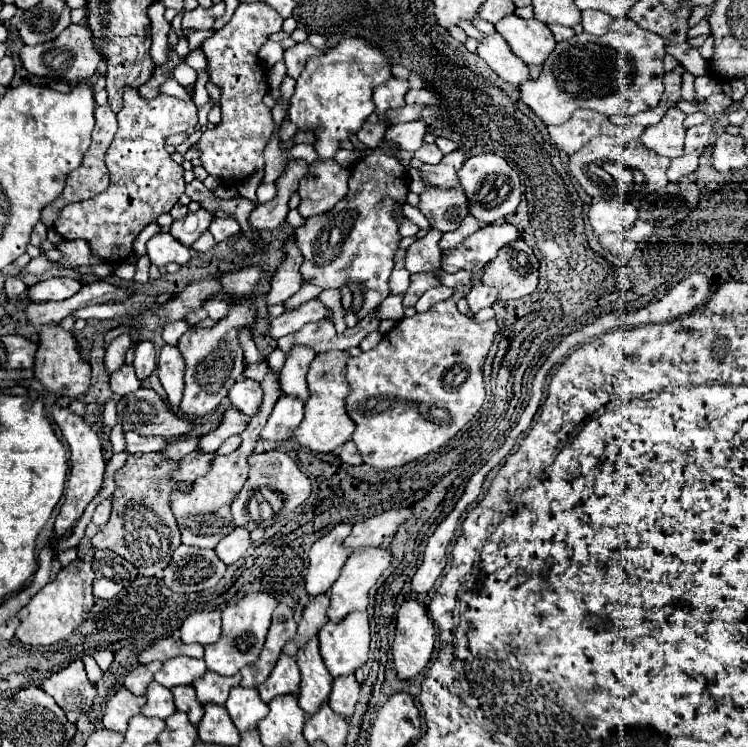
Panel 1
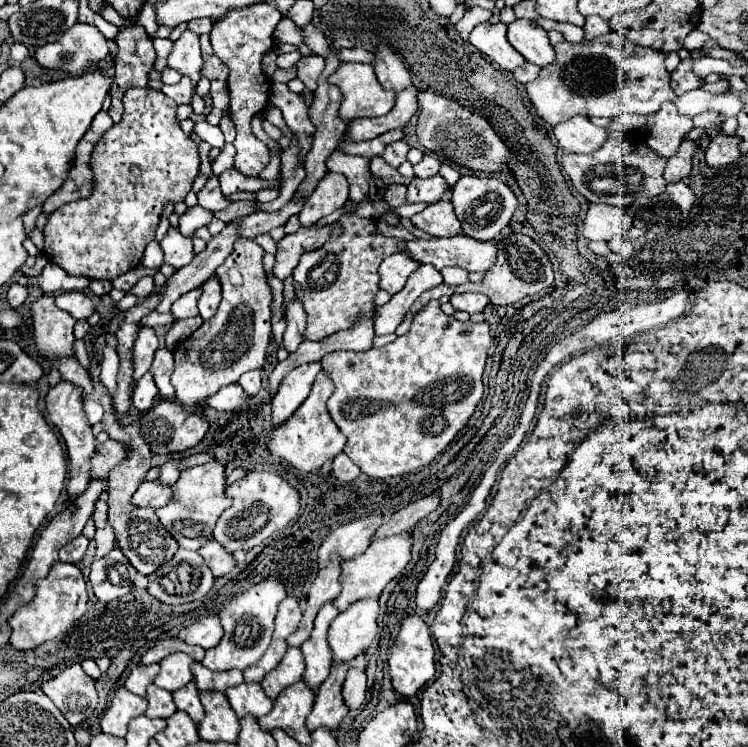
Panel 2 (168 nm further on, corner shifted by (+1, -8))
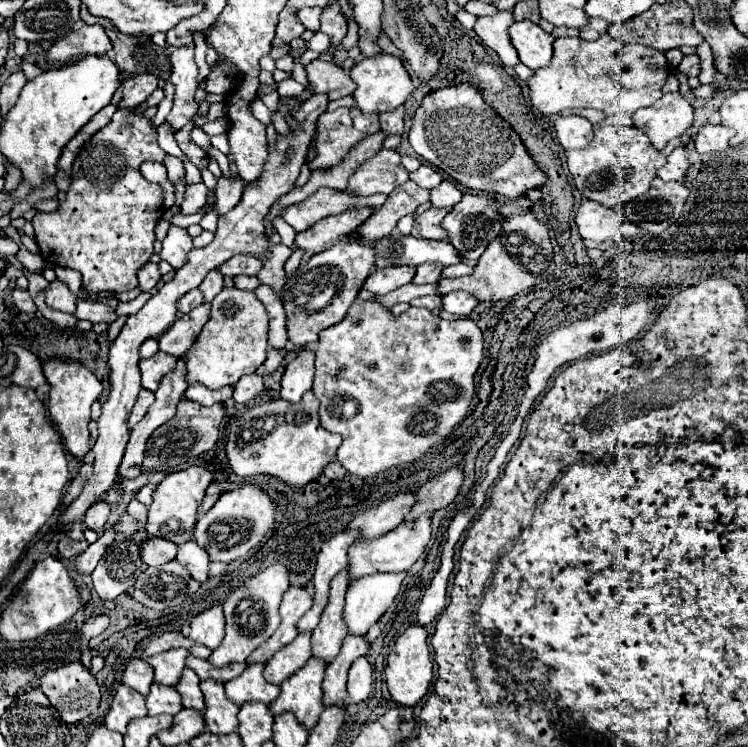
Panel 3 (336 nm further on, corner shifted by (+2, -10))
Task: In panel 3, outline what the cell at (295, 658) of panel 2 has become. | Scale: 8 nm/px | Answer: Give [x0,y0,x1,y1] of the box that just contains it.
[264,632,312,684]

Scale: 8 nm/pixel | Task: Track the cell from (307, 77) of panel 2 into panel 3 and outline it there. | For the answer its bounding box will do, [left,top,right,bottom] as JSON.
[308,60,356,100]

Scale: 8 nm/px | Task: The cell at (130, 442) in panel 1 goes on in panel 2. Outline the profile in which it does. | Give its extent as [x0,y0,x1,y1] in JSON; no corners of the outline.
[93,438,127,478]

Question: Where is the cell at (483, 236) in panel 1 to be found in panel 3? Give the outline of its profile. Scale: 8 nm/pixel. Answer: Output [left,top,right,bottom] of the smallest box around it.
[376,234,462,268]

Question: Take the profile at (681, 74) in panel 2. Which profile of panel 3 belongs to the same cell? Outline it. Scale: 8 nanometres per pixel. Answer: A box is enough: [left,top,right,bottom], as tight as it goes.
[678,54,700,76]

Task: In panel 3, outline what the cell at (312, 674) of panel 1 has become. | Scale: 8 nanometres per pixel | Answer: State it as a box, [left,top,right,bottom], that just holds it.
[312,568,350,662]

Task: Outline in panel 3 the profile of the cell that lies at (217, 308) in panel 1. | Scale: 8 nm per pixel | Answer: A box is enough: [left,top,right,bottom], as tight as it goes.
[200,270,224,302]

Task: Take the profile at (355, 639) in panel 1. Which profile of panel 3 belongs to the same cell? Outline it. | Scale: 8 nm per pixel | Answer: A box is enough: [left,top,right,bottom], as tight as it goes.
[344,572,406,634]

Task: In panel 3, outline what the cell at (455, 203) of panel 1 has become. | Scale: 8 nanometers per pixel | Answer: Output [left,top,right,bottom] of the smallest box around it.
[412,208,448,240]

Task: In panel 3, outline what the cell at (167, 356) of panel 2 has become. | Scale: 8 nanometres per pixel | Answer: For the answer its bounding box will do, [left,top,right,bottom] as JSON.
[138,352,176,392]

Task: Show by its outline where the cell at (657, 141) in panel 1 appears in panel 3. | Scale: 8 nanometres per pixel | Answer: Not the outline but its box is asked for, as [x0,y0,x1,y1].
[632,92,694,150]

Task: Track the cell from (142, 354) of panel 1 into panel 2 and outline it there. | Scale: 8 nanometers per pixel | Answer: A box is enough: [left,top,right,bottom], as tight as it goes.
[133,372,157,410]

